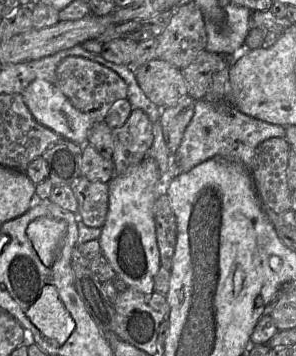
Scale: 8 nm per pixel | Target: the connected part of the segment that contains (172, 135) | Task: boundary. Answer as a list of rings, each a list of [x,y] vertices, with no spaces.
[[[187,96],[175,106],[161,110],[159,122],[167,147],[174,157],[183,134],[194,115],[196,101]]]

